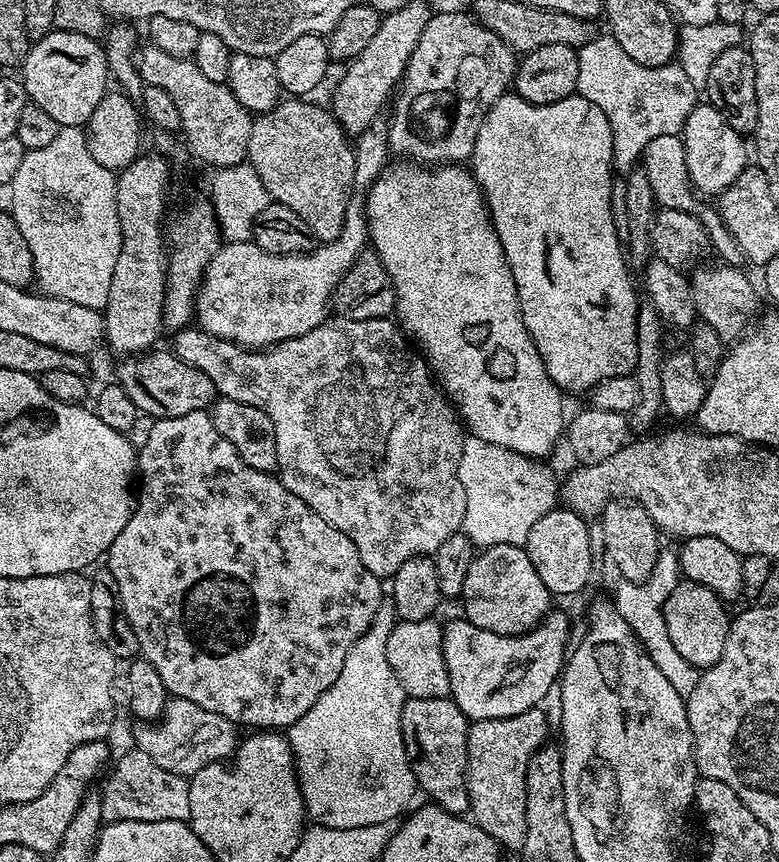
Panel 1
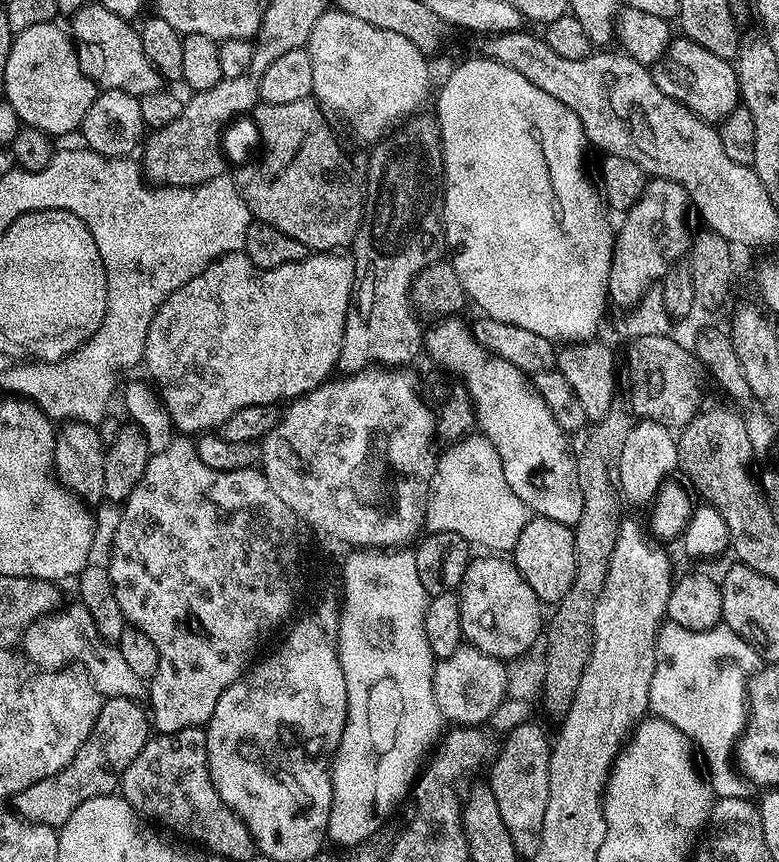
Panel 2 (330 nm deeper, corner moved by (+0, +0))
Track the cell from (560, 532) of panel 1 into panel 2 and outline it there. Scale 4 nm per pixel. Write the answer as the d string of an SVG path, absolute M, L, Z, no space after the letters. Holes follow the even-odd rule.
M533 515L522 526L522 534L518 534L518 542L512 547L510 559L516 569L526 578L530 590L538 594L545 605L555 606L562 598L566 598L566 590L570 590L570 582L574 582L574 528L573 525L554 522L554 518Z

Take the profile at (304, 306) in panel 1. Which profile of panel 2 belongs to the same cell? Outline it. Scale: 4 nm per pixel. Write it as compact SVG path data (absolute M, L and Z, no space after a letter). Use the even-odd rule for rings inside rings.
M340 250L318 252L309 254L298 262L290 262L286 266L256 268L254 262L250 262L250 258L243 252L231 252L225 256L219 256L213 264L206 266L206 270L202 270L202 274L190 278L190 282L186 282L186 286L174 290L174 294L170 294L166 298L166 302L162 302L162 306L158 306L158 310L154 314L154 322L150 322L150 334L146 334L143 363L148 364L148 372L152 375L151 383L159 393L165 410L169 412L172 427L177 433L203 434L209 430L219 429L220 424L226 422L226 418L230 418L230 414L234 414L246 406L279 405L280 400L291 402L296 397L304 396L310 390L314 390L333 375L334 369L340 363L344 328L348 324L348 310L352 307L356 287L356 261L351 255L344 255L348 254Z

